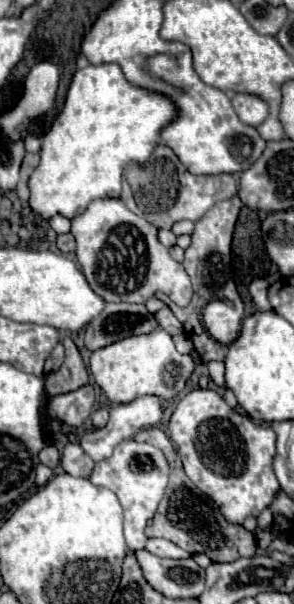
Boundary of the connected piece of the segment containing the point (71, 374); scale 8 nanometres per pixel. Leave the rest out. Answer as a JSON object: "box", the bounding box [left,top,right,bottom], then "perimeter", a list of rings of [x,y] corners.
{"box":[46,337,88,397],"perimeter":[[[64,337],[62,343],[66,347],[66,359],[58,371],[46,375],[46,393],[50,397],[60,393],[70,393],[88,385],[88,371],[80,357],[78,347],[70,337]]]}

